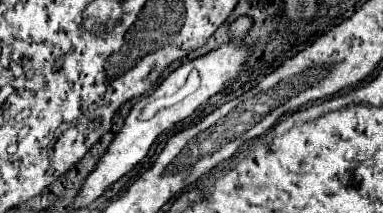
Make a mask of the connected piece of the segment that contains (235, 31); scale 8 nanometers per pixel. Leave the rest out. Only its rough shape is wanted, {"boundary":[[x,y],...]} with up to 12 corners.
{"boundary":[[241,16],[231,24],[231,36],[241,38],[251,28],[251,18]]}

